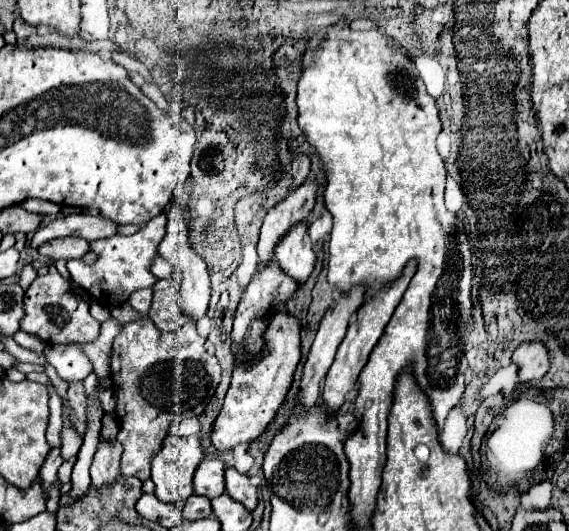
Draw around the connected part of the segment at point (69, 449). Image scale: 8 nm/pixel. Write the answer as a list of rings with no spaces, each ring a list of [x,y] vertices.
[[[66,411],[62,413],[62,417],[64,417],[64,429],[62,429],[62,449],[60,449],[60,455],[62,455],[64,461],[68,461],[68,459],[72,459],[72,457],[78,455],[78,449],[80,449],[82,441],[78,437],[78,433],[70,427]]]

